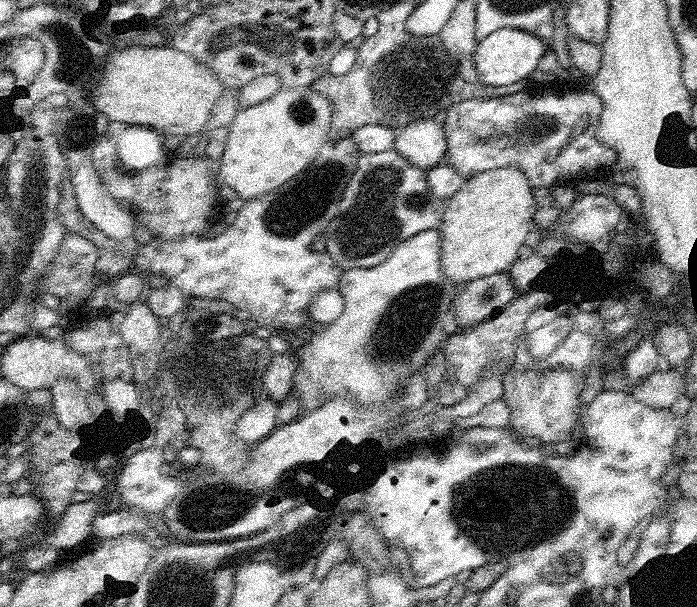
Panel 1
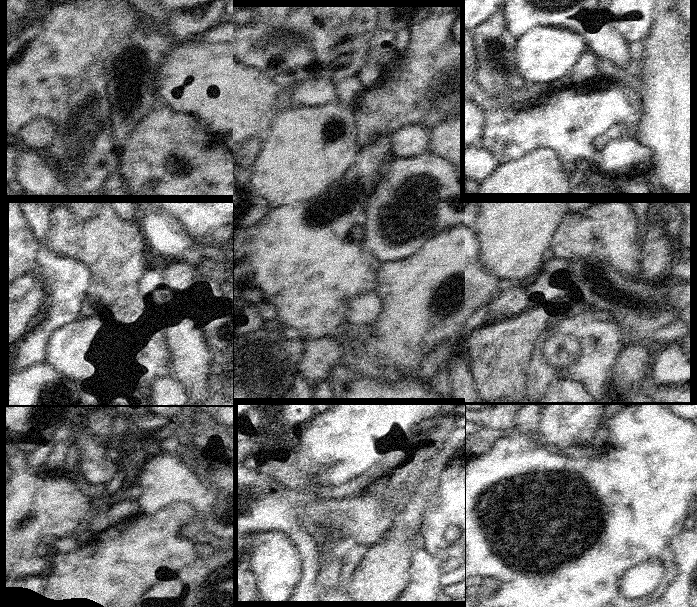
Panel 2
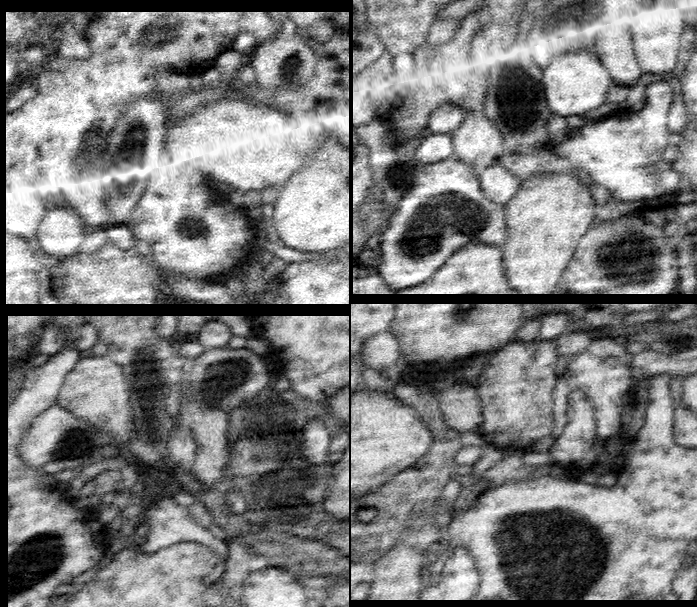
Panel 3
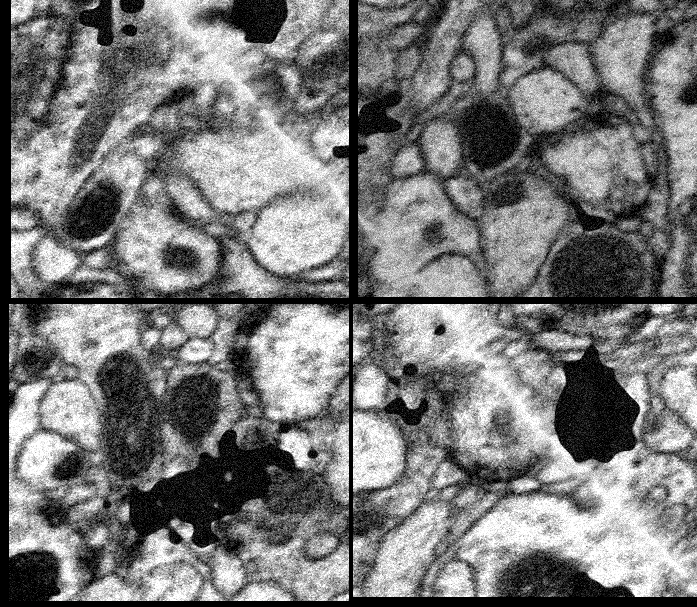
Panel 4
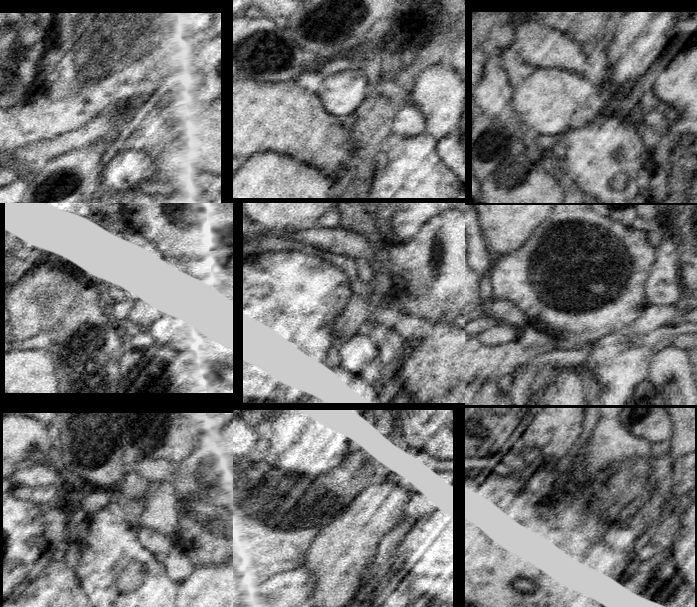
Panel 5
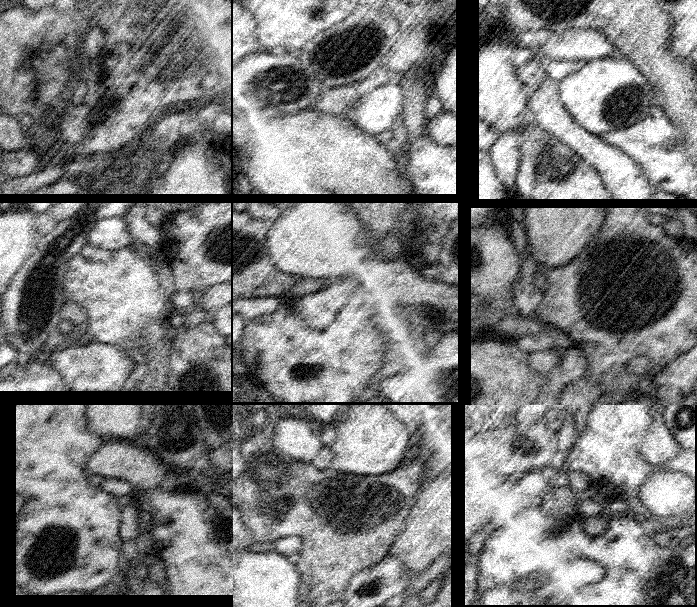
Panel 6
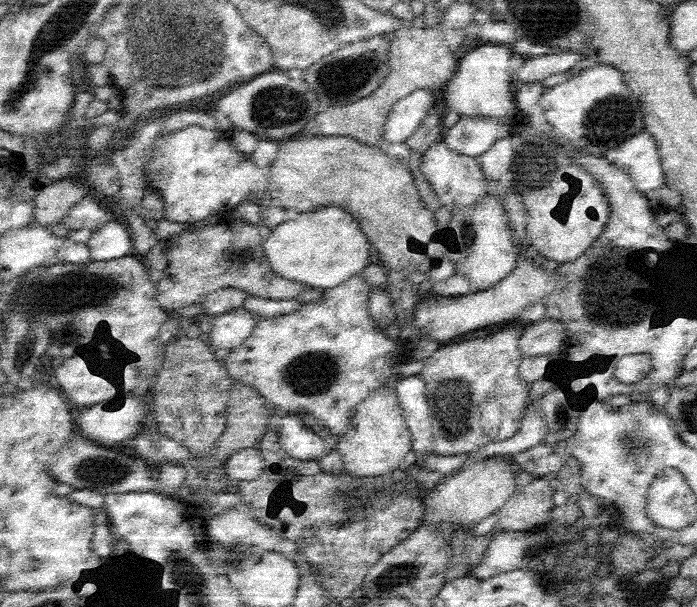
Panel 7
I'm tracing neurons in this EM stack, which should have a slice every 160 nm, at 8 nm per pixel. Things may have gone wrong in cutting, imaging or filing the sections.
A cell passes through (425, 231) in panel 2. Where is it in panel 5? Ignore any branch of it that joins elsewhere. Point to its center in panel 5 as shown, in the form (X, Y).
(411, 178)

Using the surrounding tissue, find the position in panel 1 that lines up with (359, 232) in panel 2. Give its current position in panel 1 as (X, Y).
(322, 243)

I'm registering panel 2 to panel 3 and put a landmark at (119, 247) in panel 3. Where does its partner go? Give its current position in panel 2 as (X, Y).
(112, 207)

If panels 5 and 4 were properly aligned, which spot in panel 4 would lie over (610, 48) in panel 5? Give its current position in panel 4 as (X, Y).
(602, 48)

